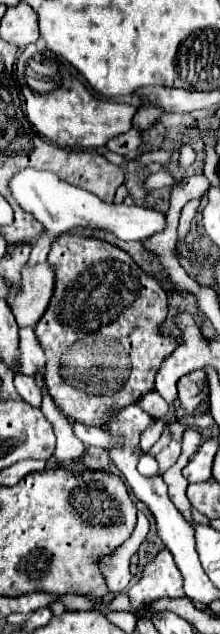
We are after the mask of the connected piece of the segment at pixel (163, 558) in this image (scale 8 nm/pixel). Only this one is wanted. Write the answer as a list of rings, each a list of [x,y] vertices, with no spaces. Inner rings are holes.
[[[160,549],[158,555],[142,567],[138,581],[126,591],[126,595],[130,597],[130,605],[136,611],[146,609],[150,603],[162,597],[168,599],[184,597],[182,575],[168,549]],[[142,595],[144,595],[144,605],[136,605],[138,597]]]

